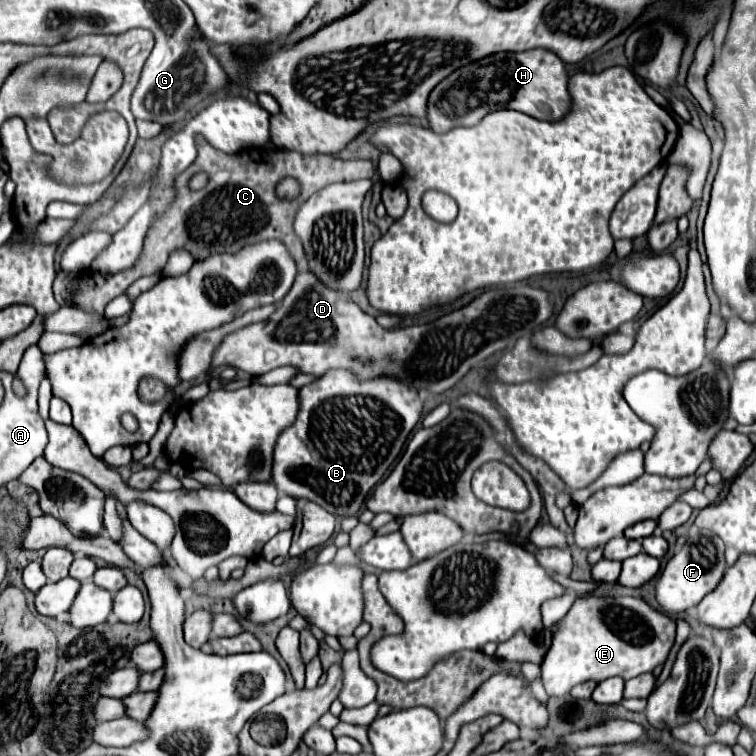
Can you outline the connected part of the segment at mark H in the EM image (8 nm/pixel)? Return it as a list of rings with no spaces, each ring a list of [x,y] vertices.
[[[527,50],[527,52],[497,52],[497,56],[487,56],[475,60],[467,68],[455,70],[447,80],[441,80],[429,96],[427,120],[433,132],[449,132],[457,126],[475,126],[479,120],[495,110],[519,110],[531,114],[539,120],[561,120],[571,106],[571,96],[567,92],[565,66],[549,50]]]

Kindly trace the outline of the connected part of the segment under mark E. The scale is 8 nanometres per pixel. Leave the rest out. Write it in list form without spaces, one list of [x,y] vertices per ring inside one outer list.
[[[585,596],[575,600],[567,616],[563,618],[563,624],[559,632],[553,638],[553,644],[549,652],[545,654],[545,660],[541,664],[543,672],[543,686],[549,696],[565,696],[575,684],[593,680],[601,682],[611,676],[619,676],[623,680],[635,678],[645,672],[653,672],[657,666],[665,664],[671,648],[675,644],[675,620],[667,614],[651,608],[645,600],[633,598],[633,596]]]

